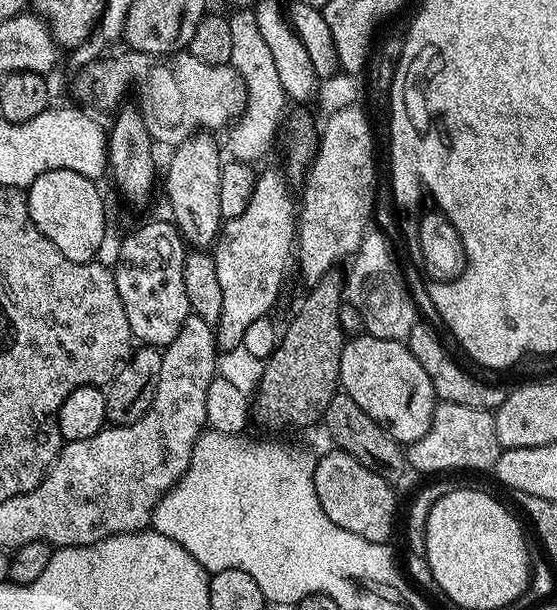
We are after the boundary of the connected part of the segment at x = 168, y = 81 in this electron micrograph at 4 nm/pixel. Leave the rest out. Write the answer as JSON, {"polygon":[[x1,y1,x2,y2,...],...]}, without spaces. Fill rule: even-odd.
{"polygon":[[179,52,173,56,163,57,161,60,154,60,147,70,142,70,138,74,138,99,136,99,136,105,142,112,142,119,144,124,148,128,151,138,154,139,155,143,161,144,162,142,167,148,173,148,179,146,184,140,188,140,193,134,199,132,215,132,223,126,223,128,229,127,237,118,242,114,242,109,246,107,246,85,244,80,240,76,240,72,236,72,234,67,231,65,224,66,213,66,212,64,206,64,204,60,196,59,189,52]]}

